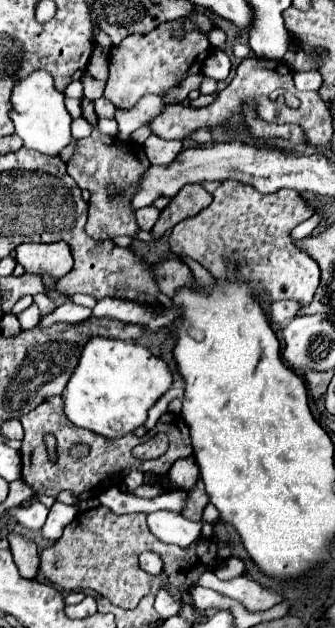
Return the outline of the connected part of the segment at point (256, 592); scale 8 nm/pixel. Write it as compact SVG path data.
M206 572L202 574L202 578L198 578L196 582L198 586L204 586L204 588L212 588L224 596L230 596L234 600L240 600L250 612L260 612L260 610L268 610L272 608L274 604L282 602L282 594L274 592L274 590L266 590L262 588L260 584L240 576L240 578L234 578L230 582L222 582L216 578L214 572Z

